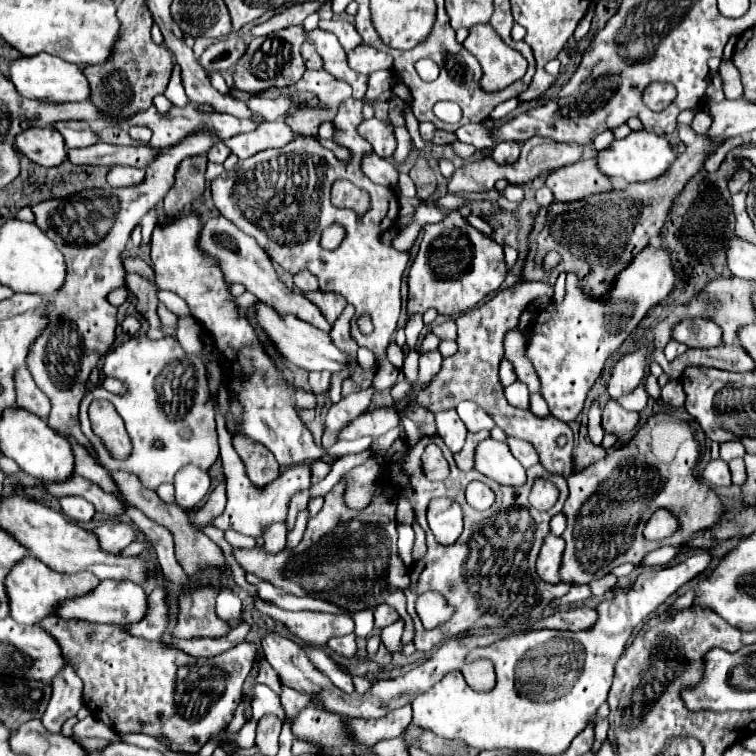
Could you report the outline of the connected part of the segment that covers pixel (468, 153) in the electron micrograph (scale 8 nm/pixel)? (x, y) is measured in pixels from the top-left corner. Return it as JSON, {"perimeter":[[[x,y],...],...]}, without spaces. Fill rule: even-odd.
{"perimeter":[[[455,139],[455,141],[451,141],[449,145],[453,147],[455,157],[459,157],[459,159],[469,159],[469,157],[473,157],[473,153],[475,153],[475,147],[465,145],[465,143],[459,143],[457,139]]]}

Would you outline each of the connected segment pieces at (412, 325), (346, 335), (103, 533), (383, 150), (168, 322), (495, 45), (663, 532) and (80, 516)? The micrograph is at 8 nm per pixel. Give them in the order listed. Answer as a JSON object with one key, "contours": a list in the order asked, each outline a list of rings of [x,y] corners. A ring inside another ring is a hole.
{"contours":[[[[413,314],[408,317],[405,326],[405,335],[406,335],[406,344],[409,346],[409,349],[415,349],[420,336],[421,330],[424,327],[422,320],[422,315]]],[[[348,304],[337,321],[333,325],[333,331],[331,331],[331,337],[335,341],[337,347],[341,347],[345,353],[349,353],[351,357],[357,355],[357,343],[355,339],[351,339],[351,320],[355,314],[355,309],[351,304]]],[[[107,521],[101,527],[93,529],[95,535],[99,537],[99,543],[103,547],[103,551],[121,551],[127,545],[131,545],[133,541],[137,541],[137,529],[133,529],[131,523],[125,521]]],[[[369,119],[369,121],[363,121],[359,127],[357,127],[359,135],[363,139],[367,139],[373,147],[375,147],[375,153],[379,157],[385,157],[389,159],[391,153],[395,151],[395,137],[393,137],[393,127],[387,127],[385,123],[381,123],[379,119]]],[[[163,303],[159,305],[159,319],[161,319],[161,331],[165,333],[165,335],[175,335],[175,331],[177,331],[177,315],[175,313],[171,313]]],[[[489,23],[469,29],[465,49],[479,59],[483,69],[481,89],[487,93],[505,89],[527,71],[527,61],[519,55],[519,51],[515,51],[515,59],[511,59],[511,47],[499,39]]],[[[657,511],[647,527],[645,527],[645,539],[649,541],[659,541],[659,539],[665,539],[665,537],[671,537],[675,533],[675,519],[671,519],[671,515],[667,511]]],[[[61,497],[59,499],[61,503],[61,509],[63,513],[71,519],[71,521],[77,521],[77,523],[87,523],[95,517],[95,507],[85,501],[83,497]]]]}

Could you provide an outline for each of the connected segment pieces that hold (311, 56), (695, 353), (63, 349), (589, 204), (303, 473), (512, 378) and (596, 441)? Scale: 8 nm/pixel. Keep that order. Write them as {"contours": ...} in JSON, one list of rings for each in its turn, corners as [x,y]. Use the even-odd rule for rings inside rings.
{"contours":[[[[305,43],[301,53],[303,53],[303,57],[305,57],[307,69],[321,69],[321,67],[323,67],[323,61],[319,59],[319,55],[317,55],[317,51],[311,47],[311,43]]],[[[719,345],[711,349],[687,349],[683,355],[679,355],[675,361],[667,361],[663,351],[653,351],[653,359],[663,367],[663,371],[671,379],[679,379],[685,367],[689,365],[707,365],[717,367],[725,371],[751,371],[755,369],[755,363],[747,351],[743,351],[741,345]]],[[[197,131],[197,135],[189,135],[189,139],[183,139],[181,143],[177,143],[175,147],[169,147],[169,149],[163,149],[163,153],[151,163],[151,167],[147,167],[147,175],[145,175],[145,181],[139,183],[139,185],[133,185],[133,187],[123,187],[123,189],[91,189],[91,191],[85,191],[85,193],[79,193],[79,195],[73,195],[71,199],[51,199],[51,201],[43,201],[33,209],[35,213],[35,223],[45,231],[45,235],[49,239],[53,239],[59,249],[63,251],[65,255],[65,261],[67,261],[67,279],[63,283],[63,287],[53,295],[49,297],[49,301],[45,301],[45,309],[47,309],[47,315],[49,317],[49,325],[47,329],[43,331],[45,335],[41,335],[31,351],[29,351],[29,357],[27,357],[27,367],[35,379],[35,383],[39,385],[39,389],[51,399],[51,415],[49,415],[49,427],[53,431],[57,431],[59,435],[65,435],[65,437],[73,437],[81,447],[85,447],[91,457],[95,461],[99,461],[95,449],[91,447],[91,441],[81,433],[79,429],[79,403],[85,395],[85,385],[87,385],[87,379],[89,379],[89,373],[97,367],[99,359],[109,351],[109,347],[113,345],[115,341],[115,329],[117,329],[117,307],[113,307],[109,301],[107,301],[107,295],[109,291],[113,289],[119,289],[119,287],[125,287],[125,267],[121,263],[121,253],[131,237],[131,231],[141,223],[141,219],[151,211],[155,209],[163,197],[167,195],[167,191],[171,189],[171,183],[173,183],[173,175],[175,175],[175,169],[177,165],[185,159],[185,157],[191,157],[191,155],[203,155],[207,153],[207,149],[217,143],[219,139],[215,139],[215,135],[207,133],[207,131]]],[[[679,125],[677,131],[687,149],[665,175],[647,183],[629,183],[621,189],[591,195],[561,207],[555,205],[557,209],[549,211],[541,233],[541,249],[557,251],[561,255],[561,263],[545,279],[555,279],[561,271],[575,271],[587,293],[595,297],[607,295],[615,275],[625,269],[629,261],[661,231],[673,201],[683,191],[685,183],[699,171],[703,159],[711,151],[711,143],[703,135],[695,135],[689,125]]],[[[217,407],[217,433],[219,433],[219,447],[221,447],[221,461],[223,461],[223,471],[227,475],[227,507],[223,511],[221,517],[217,517],[213,523],[215,527],[227,531],[239,531],[243,535],[249,535],[253,539],[263,539],[263,533],[269,525],[277,523],[277,521],[285,521],[287,517],[287,509],[289,509],[289,501],[295,493],[305,491],[311,487],[309,481],[309,467],[307,465],[293,465],[289,469],[285,469],[277,481],[269,483],[263,489],[257,489],[245,475],[245,467],[237,455],[237,451],[233,449],[233,441],[231,435],[225,427],[225,417],[221,415],[219,407]]],[[[505,357],[501,359],[499,375],[501,375],[501,383],[503,383],[505,387],[517,381],[517,375],[515,375],[515,369],[513,369],[513,363],[509,363],[509,359],[505,359]]],[[[596,400],[591,405],[591,411],[588,411],[588,434],[590,430],[593,432],[593,445],[595,447],[601,447],[601,441],[603,441],[603,435],[605,435],[601,421],[602,409],[599,401]]]]}

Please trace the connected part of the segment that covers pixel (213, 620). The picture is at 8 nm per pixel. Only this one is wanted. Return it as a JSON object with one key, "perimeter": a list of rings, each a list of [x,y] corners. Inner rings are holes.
{"perimeter":[[[201,587],[191,589],[179,599],[179,619],[175,625],[175,637],[219,637],[219,627],[229,627],[215,615],[217,589]]]}

